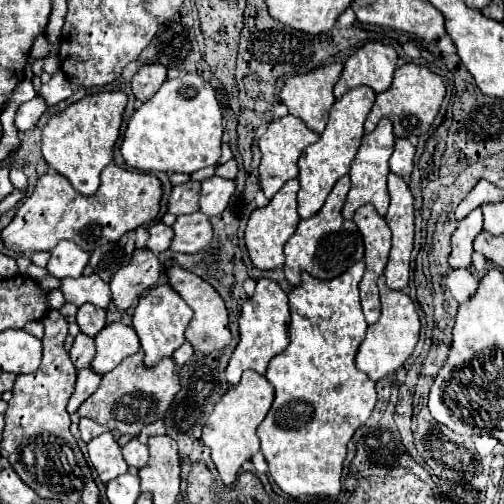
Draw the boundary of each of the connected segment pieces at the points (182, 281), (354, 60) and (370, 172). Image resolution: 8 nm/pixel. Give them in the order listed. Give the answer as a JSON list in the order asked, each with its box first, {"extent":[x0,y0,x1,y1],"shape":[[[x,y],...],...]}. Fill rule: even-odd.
[{"extent":[166,265,230,353],"shape":[[[172,265],[170,269],[166,269],[168,275],[168,285],[192,307],[194,317],[190,319],[188,327],[186,327],[186,341],[200,353],[212,353],[218,349],[224,349],[230,343],[230,329],[228,329],[228,311],[226,305],[222,301],[222,297],[214,291],[214,287],[210,287],[204,279],[200,279],[198,275]]]},{"extent":[334,41,398,97],"shape":[[[370,41],[344,61],[344,71],[334,85],[334,97],[342,97],[348,89],[368,85],[376,93],[386,91],[396,71],[398,55],[392,47]]]},{"extent":[342,119,394,219],"shape":[[[380,119],[380,123],[376,125],[376,129],[372,133],[366,133],[362,137],[362,143],[358,147],[358,153],[350,165],[350,181],[352,187],[346,195],[344,207],[342,207],[342,217],[344,219],[352,219],[354,211],[364,205],[364,203],[372,203],[374,209],[384,217],[386,209],[388,209],[388,191],[386,191],[386,177],[388,177],[388,159],[392,155],[392,143],[394,143],[394,133],[392,133],[392,123],[388,119]]]}]

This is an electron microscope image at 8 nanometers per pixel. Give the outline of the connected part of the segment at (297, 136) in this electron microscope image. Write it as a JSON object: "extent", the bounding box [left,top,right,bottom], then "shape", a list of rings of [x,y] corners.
{"extent":[258,115,318,199],"shape":[[[286,115],[282,119],[276,119],[268,125],[268,129],[264,131],[264,135],[258,139],[258,149],[262,153],[260,165],[258,165],[258,173],[260,173],[260,185],[262,191],[268,199],[272,199],[278,189],[288,181],[288,179],[296,179],[298,177],[298,159],[304,151],[304,147],[312,145],[318,141],[318,133],[314,133],[312,129],[308,129],[304,125],[302,119],[294,117],[294,115]]]}

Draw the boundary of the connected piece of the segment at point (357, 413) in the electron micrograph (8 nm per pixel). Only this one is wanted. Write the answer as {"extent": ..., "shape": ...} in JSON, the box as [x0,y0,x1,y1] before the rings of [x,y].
{"extent":[258,261,376,497],"shape":[[[358,261],[354,263],[348,271],[344,271],[342,275],[334,277],[334,279],[316,279],[312,275],[302,275],[302,283],[298,287],[294,287],[290,291],[290,313],[292,313],[292,321],[290,321],[290,327],[288,327],[288,333],[290,333],[290,345],[288,349],[284,349],[280,355],[276,355],[270,363],[268,363],[268,369],[266,369],[266,379],[274,385],[274,403],[268,411],[268,415],[264,417],[264,421],[260,423],[258,427],[258,437],[260,437],[260,451],[264,453],[266,457],[266,463],[268,463],[268,473],[270,477],[274,479],[274,483],[288,495],[292,497],[300,497],[300,495],[338,495],[340,489],[342,489],[342,483],[340,483],[340,475],[342,475],[342,463],[346,459],[346,443],[352,439],[354,431],[370,417],[374,405],[376,405],[376,385],[374,381],[370,381],[362,371],[356,369],[354,365],[354,357],[356,357],[356,349],[360,345],[360,341],[364,339],[366,335],[366,327],[368,323],[364,321],[364,313],[362,313],[362,307],[360,307],[360,297],[358,297],[358,283],[364,275],[364,261]]]}

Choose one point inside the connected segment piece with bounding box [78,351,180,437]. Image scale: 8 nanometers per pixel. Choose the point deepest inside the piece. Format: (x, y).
(129, 397)

